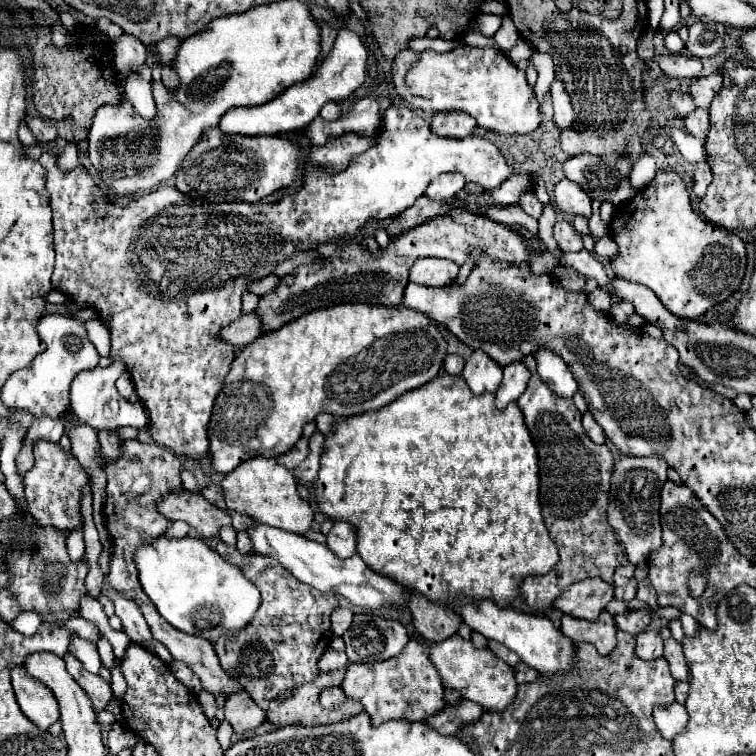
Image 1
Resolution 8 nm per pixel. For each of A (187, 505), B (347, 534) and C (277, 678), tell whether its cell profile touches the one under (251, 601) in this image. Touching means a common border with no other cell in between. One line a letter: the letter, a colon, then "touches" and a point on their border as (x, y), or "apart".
A: touches (202, 538)
B: apart
C: touches (245, 578)

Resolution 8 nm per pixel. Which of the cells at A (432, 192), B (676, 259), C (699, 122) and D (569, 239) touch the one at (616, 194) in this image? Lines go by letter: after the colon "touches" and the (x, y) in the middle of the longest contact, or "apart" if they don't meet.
A: apart
B: touches (630, 200)
C: apart
D: apart

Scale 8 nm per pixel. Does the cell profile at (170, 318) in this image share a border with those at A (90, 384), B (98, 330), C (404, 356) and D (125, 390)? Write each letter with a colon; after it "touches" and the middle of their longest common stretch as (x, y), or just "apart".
A: touches (146, 412)
B: touches (109, 334)
C: touches (213, 406)
D: touches (132, 379)

